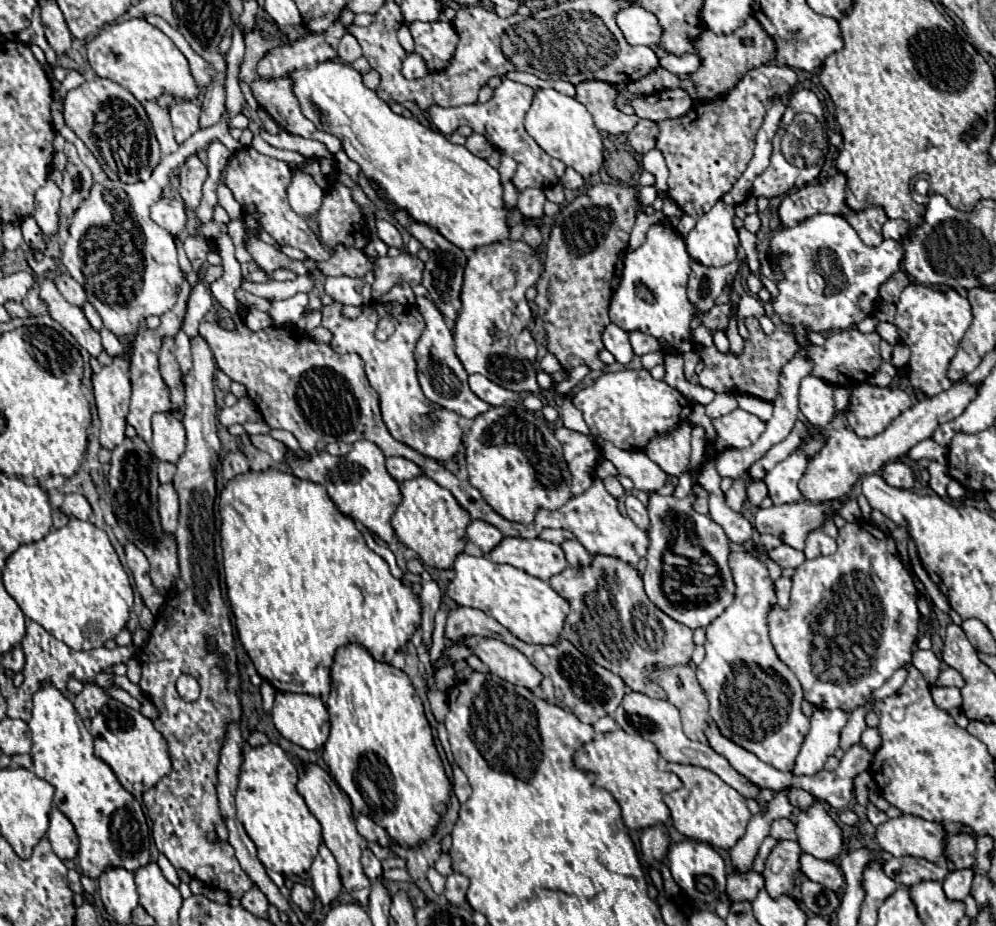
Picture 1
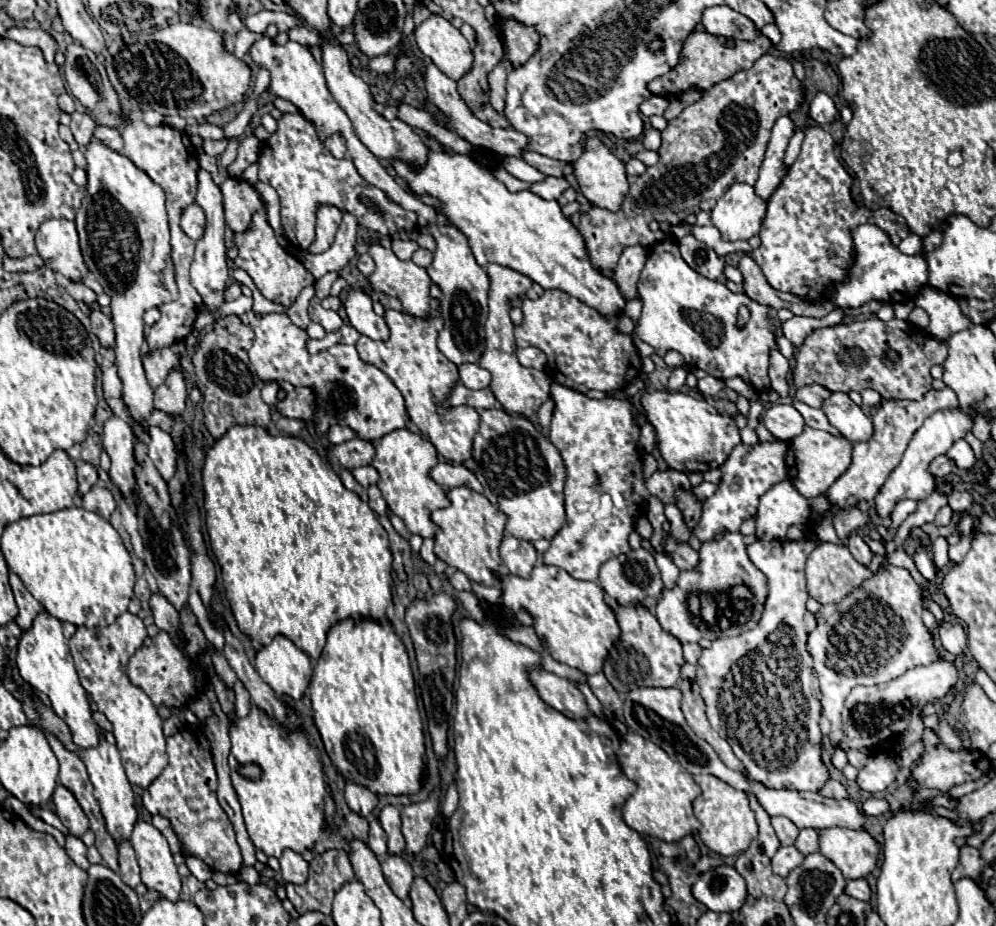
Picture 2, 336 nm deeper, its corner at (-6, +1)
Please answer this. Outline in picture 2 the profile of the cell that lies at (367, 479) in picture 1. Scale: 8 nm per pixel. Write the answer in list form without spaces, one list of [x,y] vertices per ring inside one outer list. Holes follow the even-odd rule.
[[[396,429],[396,431],[384,435],[382,439],[378,439],[374,443],[374,447],[376,447],[376,455],[370,465],[380,473],[378,489],[382,491],[382,497],[388,503],[390,511],[406,523],[408,533],[420,535],[424,539],[434,537],[438,527],[430,521],[428,515],[430,515],[430,511],[448,507],[448,503],[450,503],[444,489],[428,477],[428,471],[438,463],[438,453],[436,453],[434,445],[428,439],[416,435],[408,429]]]

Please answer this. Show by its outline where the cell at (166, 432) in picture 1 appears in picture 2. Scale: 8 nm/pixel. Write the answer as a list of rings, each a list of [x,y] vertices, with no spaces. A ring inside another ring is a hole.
[[[170,371],[164,385],[154,389],[154,409],[164,411],[168,417],[182,415],[186,409],[186,383],[180,371]]]

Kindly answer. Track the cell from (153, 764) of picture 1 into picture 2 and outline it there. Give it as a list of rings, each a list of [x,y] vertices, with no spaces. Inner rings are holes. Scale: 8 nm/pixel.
[[[128,611],[108,627],[78,627],[76,635],[70,639],[70,653],[74,657],[80,683],[94,697],[98,711],[102,711],[112,723],[112,733],[116,737],[116,747],[120,751],[128,781],[140,789],[146,789],[168,765],[162,719],[148,695],[142,689],[134,687],[122,669],[126,668],[130,655],[142,647],[144,639],[146,627],[142,619]]]

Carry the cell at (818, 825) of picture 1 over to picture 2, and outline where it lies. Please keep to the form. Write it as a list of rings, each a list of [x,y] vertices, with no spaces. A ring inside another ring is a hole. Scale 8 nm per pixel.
[[[828,827],[820,831],[820,853],[830,859],[846,879],[866,877],[878,861],[878,843],[864,829]]]

